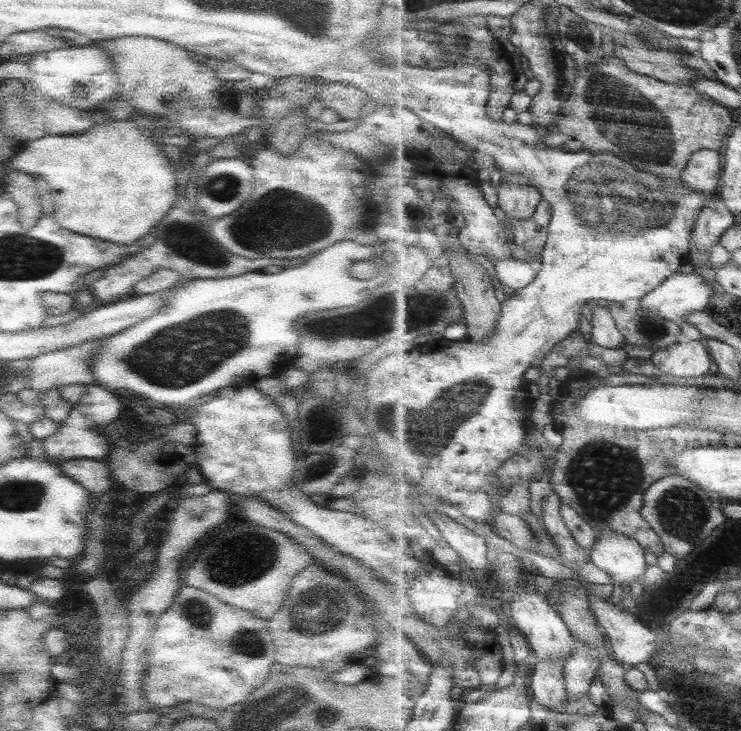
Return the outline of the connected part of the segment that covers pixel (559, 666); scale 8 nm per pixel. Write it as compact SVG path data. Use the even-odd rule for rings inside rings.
M539 660L531 678L538 703L549 710L565 710L571 700L565 677L566 660Z

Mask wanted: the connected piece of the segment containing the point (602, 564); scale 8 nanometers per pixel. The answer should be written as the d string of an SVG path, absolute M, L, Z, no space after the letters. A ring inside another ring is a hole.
M602 531L590 552L593 563L613 577L613 585L629 586L648 570L646 548L639 540L622 533Z

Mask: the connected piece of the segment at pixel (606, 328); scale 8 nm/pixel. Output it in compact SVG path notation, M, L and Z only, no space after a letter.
M607 303L592 305L592 317L592 339L596 342L596 345L618 349L624 349L627 346L627 339L620 331L618 323L614 321Z

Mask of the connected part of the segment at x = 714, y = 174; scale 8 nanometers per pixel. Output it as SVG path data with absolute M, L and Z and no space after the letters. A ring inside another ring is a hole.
M708 149L696 152L681 172L681 180L692 190L707 195L719 193L723 175L722 154L722 151Z

